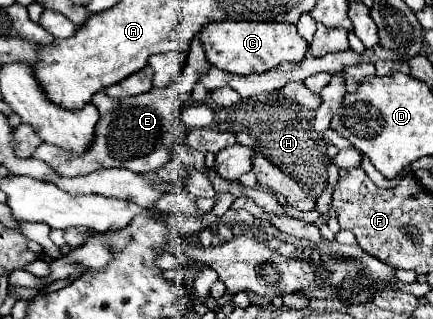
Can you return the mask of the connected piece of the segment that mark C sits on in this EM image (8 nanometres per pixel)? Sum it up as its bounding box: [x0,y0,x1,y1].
[199,21,307,75]

